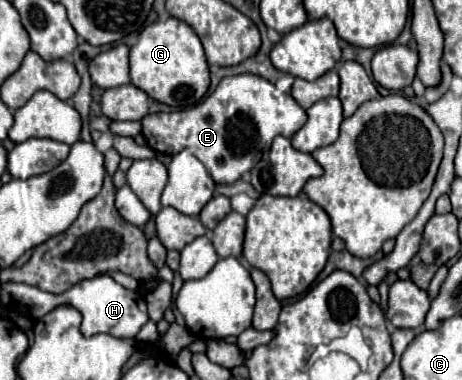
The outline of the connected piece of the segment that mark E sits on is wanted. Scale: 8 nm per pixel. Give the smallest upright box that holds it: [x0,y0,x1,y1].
[141,73,305,185]

